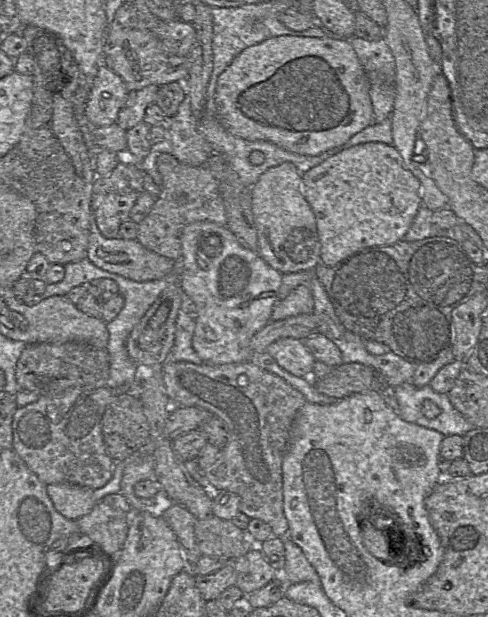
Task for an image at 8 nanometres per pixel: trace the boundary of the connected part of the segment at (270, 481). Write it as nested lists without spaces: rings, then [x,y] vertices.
[[[167,360],[160,366],[172,407],[199,407],[218,416],[226,425],[228,442],[218,459],[203,471],[217,490],[239,496],[239,512],[268,523],[273,535],[289,538],[283,512],[282,461],[294,419],[306,403],[301,392],[283,378],[251,362],[197,365]]]

